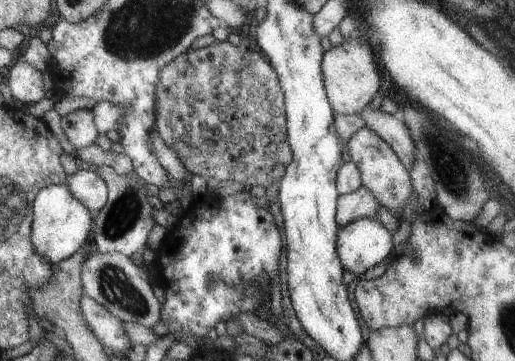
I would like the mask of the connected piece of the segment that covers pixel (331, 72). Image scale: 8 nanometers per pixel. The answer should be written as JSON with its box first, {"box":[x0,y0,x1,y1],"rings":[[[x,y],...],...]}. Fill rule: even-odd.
{"box":[324,37,380,114],"rings":[[[358,37],[350,38],[338,46],[332,46],[324,57],[324,82],[327,84],[328,98],[335,107],[336,114],[358,114],[370,104],[380,88],[380,74],[376,70],[372,52],[368,44]]]}

